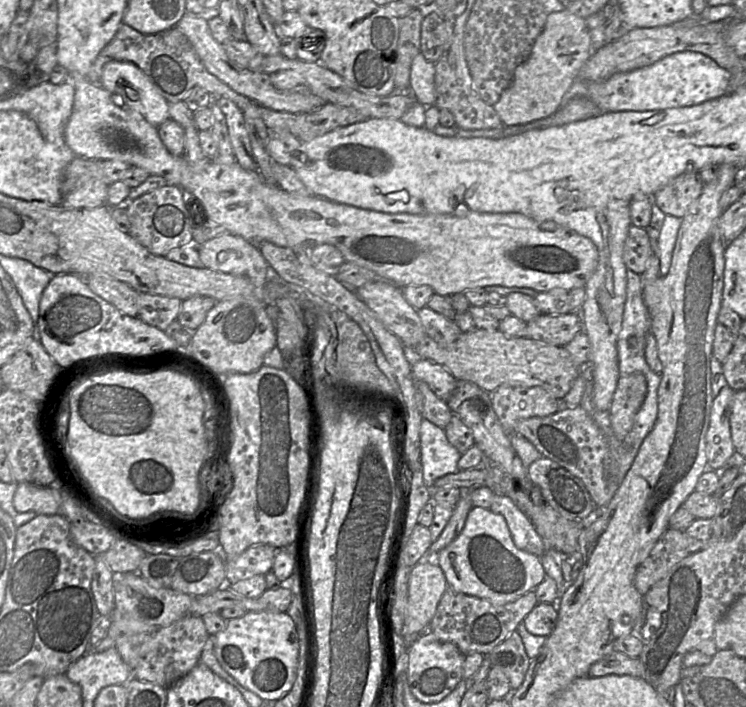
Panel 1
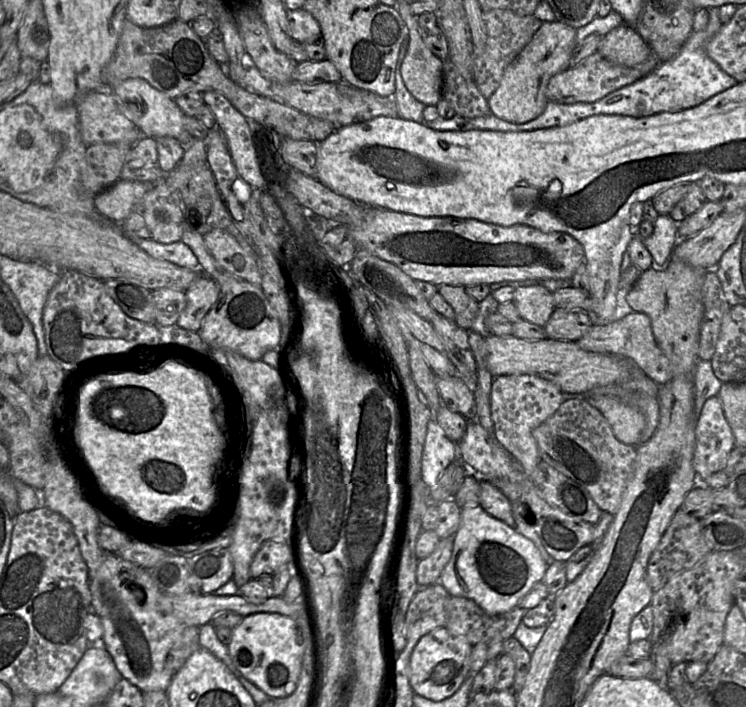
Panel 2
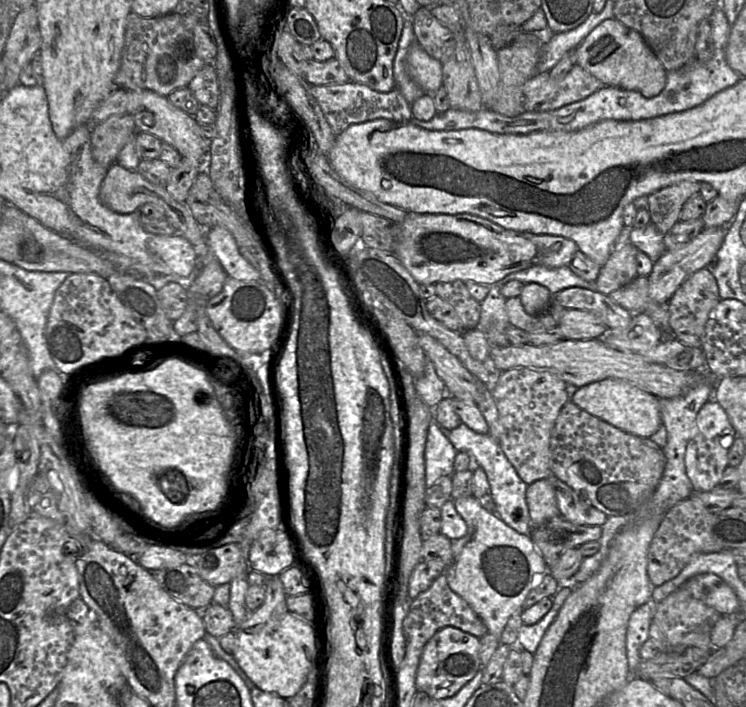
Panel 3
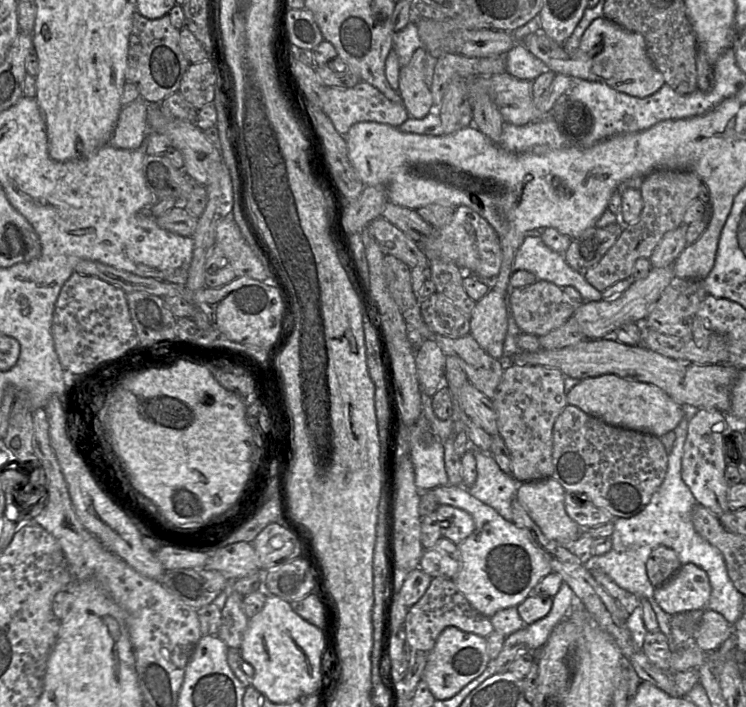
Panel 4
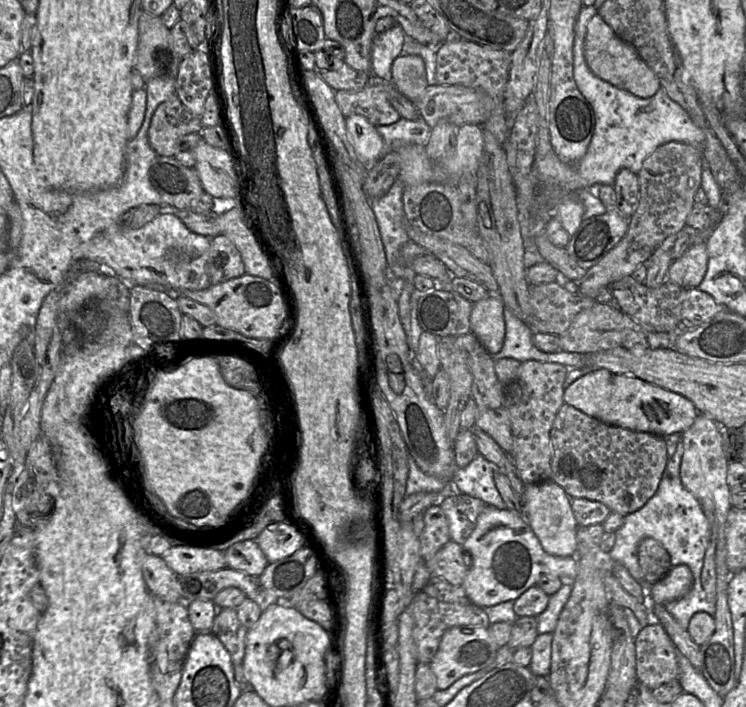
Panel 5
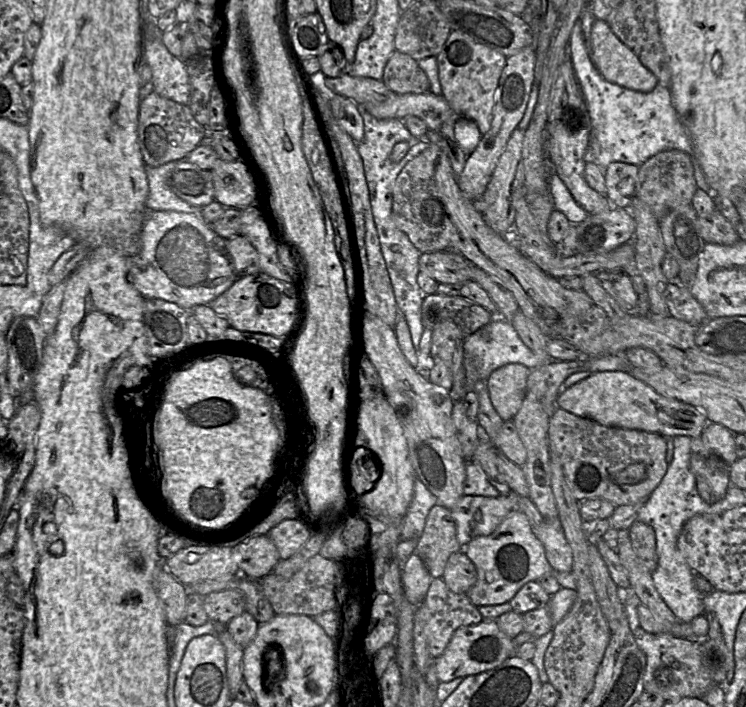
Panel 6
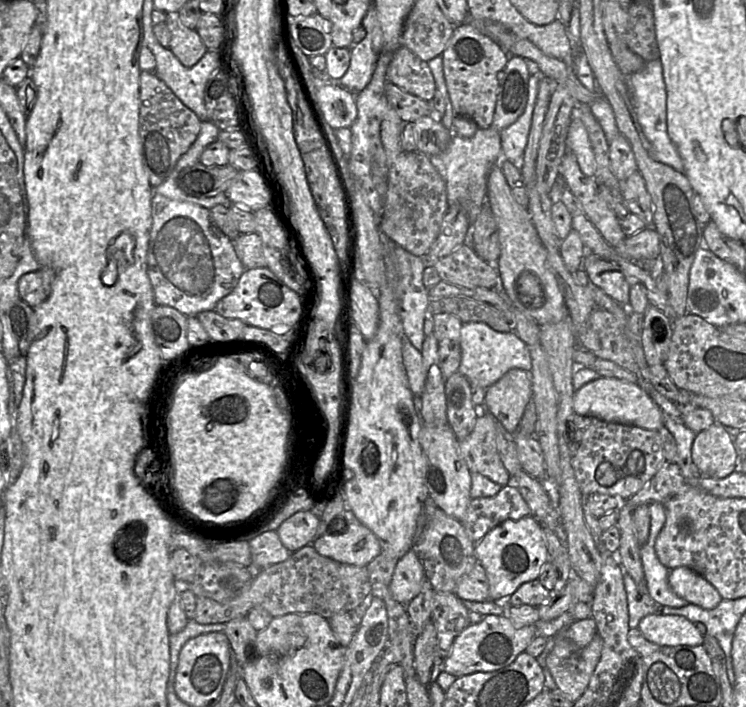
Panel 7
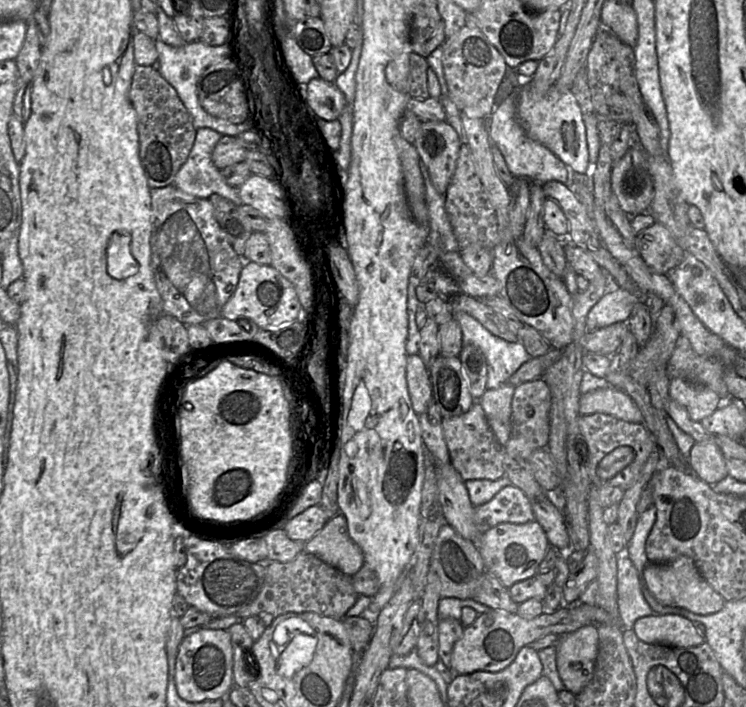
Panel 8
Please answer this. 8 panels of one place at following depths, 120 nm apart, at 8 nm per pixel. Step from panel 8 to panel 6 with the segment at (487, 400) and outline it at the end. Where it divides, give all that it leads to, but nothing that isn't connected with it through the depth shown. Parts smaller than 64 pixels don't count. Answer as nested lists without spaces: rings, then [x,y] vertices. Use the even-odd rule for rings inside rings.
[[[508,363],[494,370],[487,379],[491,402],[503,421],[513,421],[526,394],[531,369]]]

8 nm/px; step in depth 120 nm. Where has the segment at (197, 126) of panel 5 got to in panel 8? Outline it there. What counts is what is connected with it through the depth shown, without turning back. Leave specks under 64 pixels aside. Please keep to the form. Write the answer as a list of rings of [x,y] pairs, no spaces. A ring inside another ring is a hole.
[[[135,66],[129,99],[137,113],[139,157],[150,188],[173,185],[195,142],[197,130],[176,90],[151,66]]]

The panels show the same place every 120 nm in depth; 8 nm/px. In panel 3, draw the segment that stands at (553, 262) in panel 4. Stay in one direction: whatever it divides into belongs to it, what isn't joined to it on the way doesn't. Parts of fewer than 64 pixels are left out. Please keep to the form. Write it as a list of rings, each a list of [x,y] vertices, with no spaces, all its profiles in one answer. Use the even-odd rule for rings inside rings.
[[[534,265],[524,270],[513,272],[495,282],[503,287],[511,280],[518,280],[524,284],[538,283],[545,286],[552,295],[569,287],[581,287],[596,290],[595,282],[588,282],[580,278],[570,270],[568,266],[546,267]]]

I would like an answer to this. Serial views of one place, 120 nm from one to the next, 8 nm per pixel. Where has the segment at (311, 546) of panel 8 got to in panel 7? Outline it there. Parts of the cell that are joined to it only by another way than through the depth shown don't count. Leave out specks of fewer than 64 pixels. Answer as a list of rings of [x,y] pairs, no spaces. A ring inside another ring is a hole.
[[[345,501],[345,510],[342,511],[337,517],[343,518],[345,520],[346,523],[346,527],[345,527],[345,531],[341,532],[341,533],[329,533],[326,532],[325,534],[323,534],[322,536],[320,536],[319,538],[315,539],[312,542],[312,546],[314,547],[314,549],[317,551],[317,553],[319,553],[320,555],[324,556],[324,557],[328,557],[332,560],[335,560],[337,562],[340,563],[344,563],[344,564],[350,564],[350,565],[355,565],[355,566],[365,566],[368,565],[375,557],[377,557],[378,555],[380,555],[381,553],[381,545],[380,542],[378,540],[378,538],[375,536],[375,534],[366,526],[364,526],[354,515],[354,513],[351,511],[350,508],[346,508],[346,501]]]

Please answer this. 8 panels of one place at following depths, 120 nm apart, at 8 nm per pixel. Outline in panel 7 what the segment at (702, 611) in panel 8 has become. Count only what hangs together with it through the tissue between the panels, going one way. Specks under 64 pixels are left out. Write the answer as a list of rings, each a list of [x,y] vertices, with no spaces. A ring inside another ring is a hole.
[[[681,566],[670,570],[668,582],[675,594],[703,609],[713,609],[722,600],[717,589],[689,567]]]

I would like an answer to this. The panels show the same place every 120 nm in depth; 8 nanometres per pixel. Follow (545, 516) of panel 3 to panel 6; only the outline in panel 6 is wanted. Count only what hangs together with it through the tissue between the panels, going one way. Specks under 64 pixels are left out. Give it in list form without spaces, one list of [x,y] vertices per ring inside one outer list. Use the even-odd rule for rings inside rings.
[[[559,518],[545,519],[539,526],[534,526],[533,531],[543,544],[546,559],[551,567],[558,572],[571,572],[572,550],[566,540]]]

